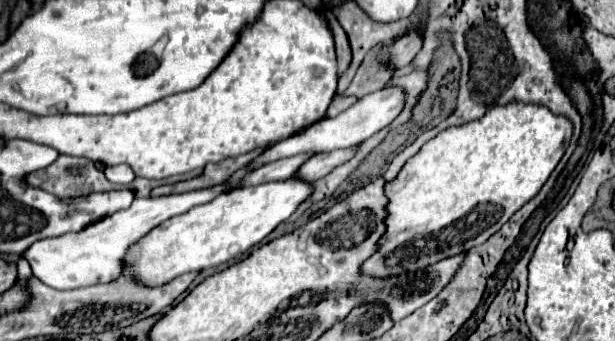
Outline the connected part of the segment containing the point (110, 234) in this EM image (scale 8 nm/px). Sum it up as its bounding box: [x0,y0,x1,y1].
[22,169,248,289]

